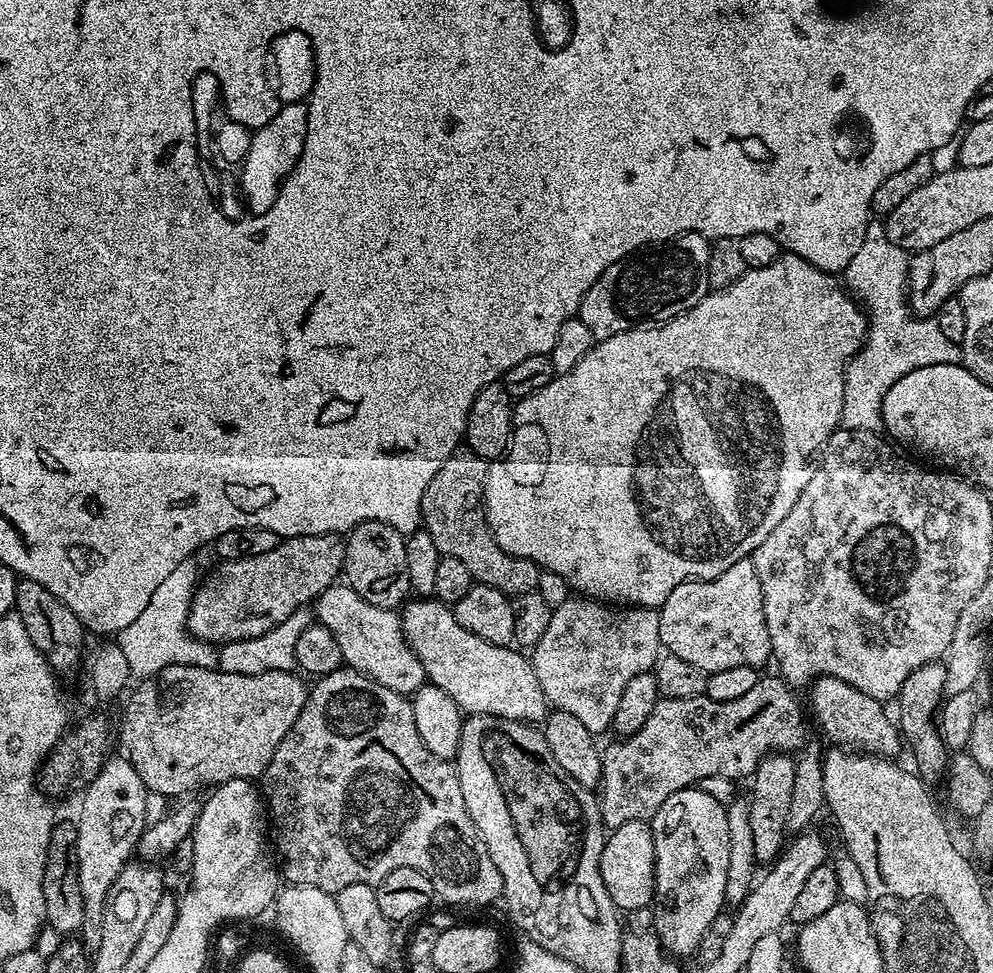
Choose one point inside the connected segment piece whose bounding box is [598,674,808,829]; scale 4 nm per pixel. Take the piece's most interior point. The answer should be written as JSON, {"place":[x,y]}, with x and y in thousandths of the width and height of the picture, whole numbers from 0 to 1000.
{"place":[691,760]}

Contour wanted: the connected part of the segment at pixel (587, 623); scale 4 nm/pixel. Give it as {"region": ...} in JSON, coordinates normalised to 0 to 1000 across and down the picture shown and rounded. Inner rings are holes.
{"region":[[[573,615],[558,626],[554,643],[550,643],[546,660],[535,667],[534,677],[553,725],[570,734],[578,734],[590,750],[604,754],[615,749],[618,730],[622,730],[622,720],[626,717],[626,709],[630,709],[630,701],[634,701],[638,693],[657,691],[666,673],[665,631],[662,626],[617,623],[599,615]]]}

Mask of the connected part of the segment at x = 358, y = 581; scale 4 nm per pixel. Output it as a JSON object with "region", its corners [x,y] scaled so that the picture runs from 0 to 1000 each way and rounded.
{"region":[[[370,534],[349,548],[346,555],[345,595],[369,619],[402,626],[413,613],[413,586],[409,586],[409,552],[389,536]]]}

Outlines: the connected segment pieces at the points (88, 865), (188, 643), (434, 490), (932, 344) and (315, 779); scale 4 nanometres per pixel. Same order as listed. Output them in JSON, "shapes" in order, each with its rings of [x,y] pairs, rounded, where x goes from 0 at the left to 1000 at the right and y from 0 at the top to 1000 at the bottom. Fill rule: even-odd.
{"shapes":[[[[113,775],[83,816],[85,827],[81,830],[78,850],[78,894],[79,909],[82,911],[80,923],[89,935],[89,950],[97,954],[105,938],[105,926],[113,917],[115,902],[119,902],[125,889],[134,883],[139,861],[147,850],[151,815],[130,781],[124,776]]],[[[196,575],[179,578],[179,582],[155,606],[155,615],[147,619],[147,627],[119,651],[119,661],[134,696],[148,697],[167,689],[167,684],[192,680],[200,687],[217,687],[220,682],[220,670],[206,658],[194,657],[189,653],[189,628],[193,609],[199,599]]],[[[460,462],[441,479],[441,487],[433,491],[429,508],[425,508],[423,532],[426,546],[437,553],[437,561],[444,571],[461,573],[473,586],[476,597],[506,606],[513,615],[538,608],[542,602],[544,585],[537,576],[510,569],[499,559],[487,530],[487,496],[491,490],[492,474],[470,462]]],[[[878,228],[875,229],[872,236],[872,245],[868,249],[868,257],[864,257],[864,261],[860,261],[860,265],[856,265],[856,273],[852,273],[848,281],[849,291],[852,293],[853,299],[864,309],[867,318],[874,326],[874,343],[870,346],[870,357],[857,367],[853,378],[850,380],[850,425],[848,429],[848,436],[851,440],[867,440],[873,444],[886,444],[888,440],[888,433],[886,427],[888,425],[888,413],[892,409],[892,405],[896,401],[896,397],[900,397],[900,393],[904,393],[904,388],[908,388],[912,384],[916,384],[916,380],[924,380],[928,376],[945,376],[946,374],[967,374],[969,370],[968,355],[957,351],[957,347],[949,344],[949,339],[945,339],[942,328],[939,327],[923,327],[918,318],[915,317],[912,307],[912,297],[914,295],[914,273],[916,270],[915,260],[908,257],[908,253],[900,253],[900,249],[896,249],[896,245],[889,229]]],[[[343,684],[332,693],[321,696],[313,704],[310,720],[300,734],[300,742],[292,746],[292,754],[284,758],[280,771],[276,771],[276,779],[268,787],[264,799],[264,818],[272,836],[273,846],[279,847],[276,872],[284,889],[284,900],[291,910],[311,909],[325,917],[343,917],[348,911],[358,909],[381,910],[393,894],[421,894],[433,902],[436,918],[443,921],[451,929],[495,929],[508,919],[506,898],[502,898],[502,890],[497,890],[497,882],[489,874],[483,860],[483,854],[477,849],[473,837],[469,832],[469,824],[465,820],[465,812],[461,808],[458,788],[450,781],[443,781],[429,767],[425,767],[425,758],[421,758],[421,746],[417,746],[417,730],[415,720],[410,714],[393,709],[371,695],[360,691],[358,687]]]]}

